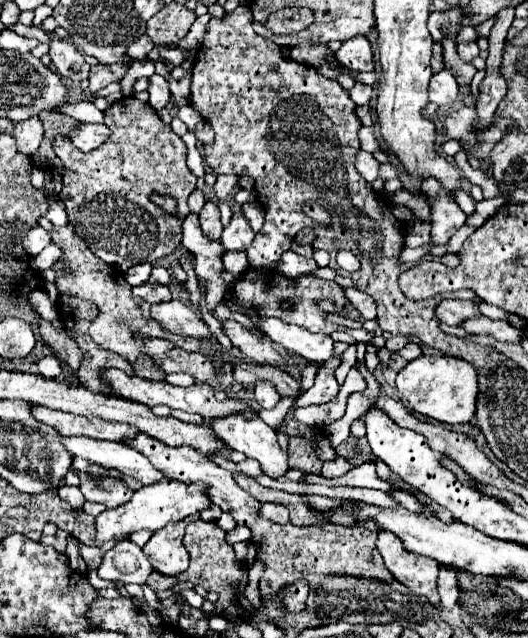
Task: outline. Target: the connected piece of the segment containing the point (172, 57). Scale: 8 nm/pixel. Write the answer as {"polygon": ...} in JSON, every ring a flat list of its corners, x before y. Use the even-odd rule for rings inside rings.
{"polygon":[[162,46,159,47,159,56,168,59,174,65,174,67,178,67,181,65,186,53,186,50,182,50,179,48,166,49]]}

